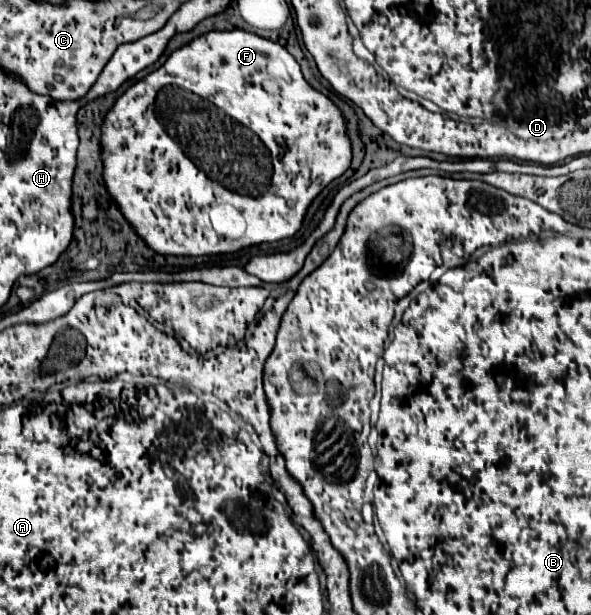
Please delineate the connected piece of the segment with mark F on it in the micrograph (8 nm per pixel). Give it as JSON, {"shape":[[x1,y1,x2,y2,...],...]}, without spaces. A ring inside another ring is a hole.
{"shape":[[243,30,207,32,195,38,193,42,189,42,187,46,175,50,159,70,141,78,115,102,101,130,103,130,101,144,103,144,103,162,105,162,103,178,107,184,107,190,111,192,119,208,123,208,123,214,129,218,129,222,135,226,137,234,147,242,147,246,151,246,159,254,173,254,173,256,231,254,253,244,275,242,275,240,293,236,301,226,307,204,331,180,339,178,351,164,351,144,345,134,345,120,341,116,341,110,327,96,323,96,321,92,317,92,315,88,307,84,307,80,301,74,299,64,283,46,279,46,277,42,265,40,261,36,243,32],[265,82,275,84,277,90,275,92,267,90,263,86]]}

